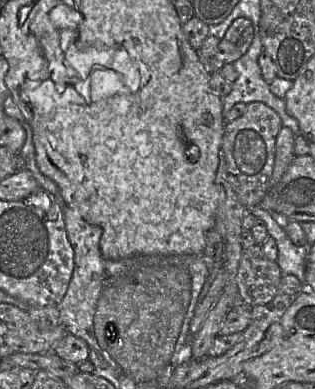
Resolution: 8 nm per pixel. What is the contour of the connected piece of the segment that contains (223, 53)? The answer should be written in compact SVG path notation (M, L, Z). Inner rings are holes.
M239 17L227 29L221 39L216 54L205 60L208 72L221 71L225 64L233 64L249 49L254 38L252 22L245 17Z

